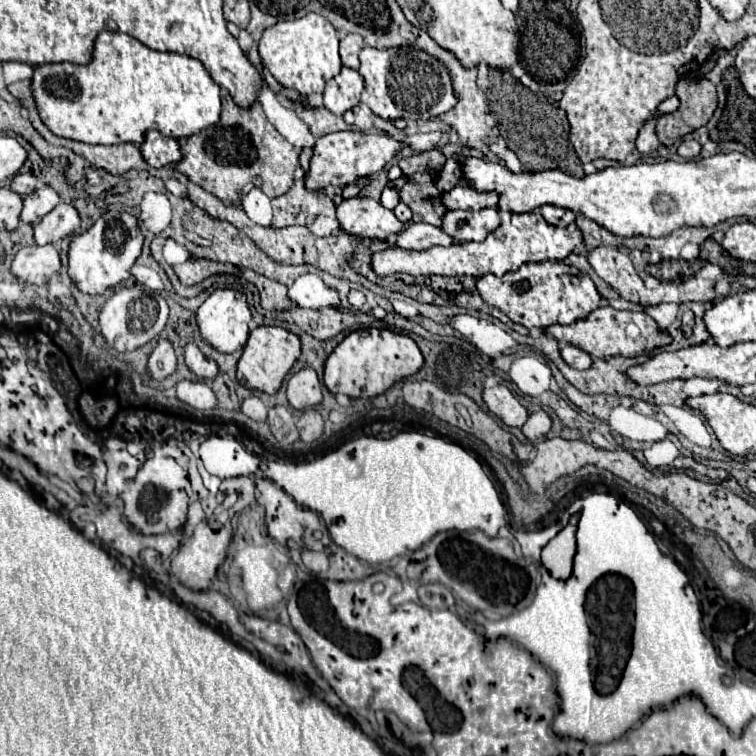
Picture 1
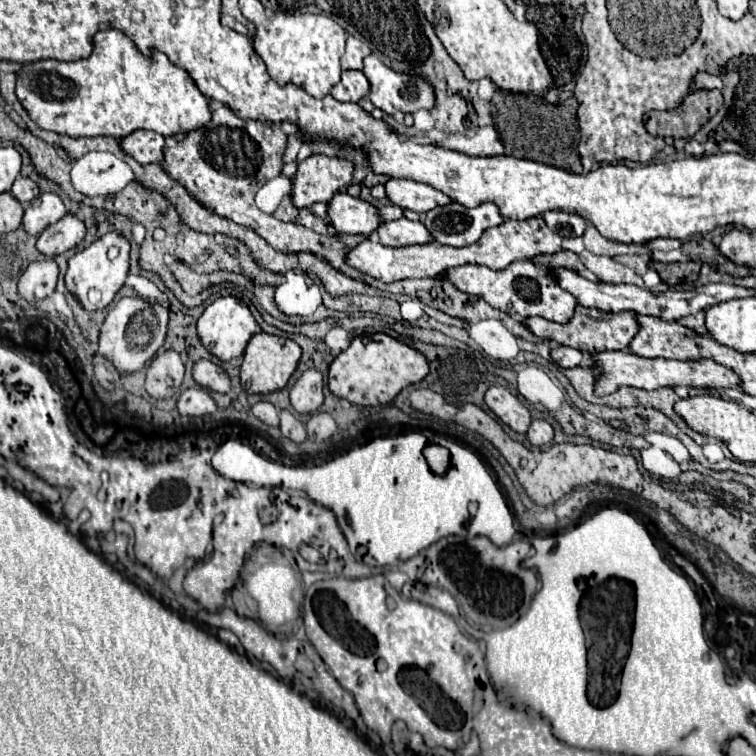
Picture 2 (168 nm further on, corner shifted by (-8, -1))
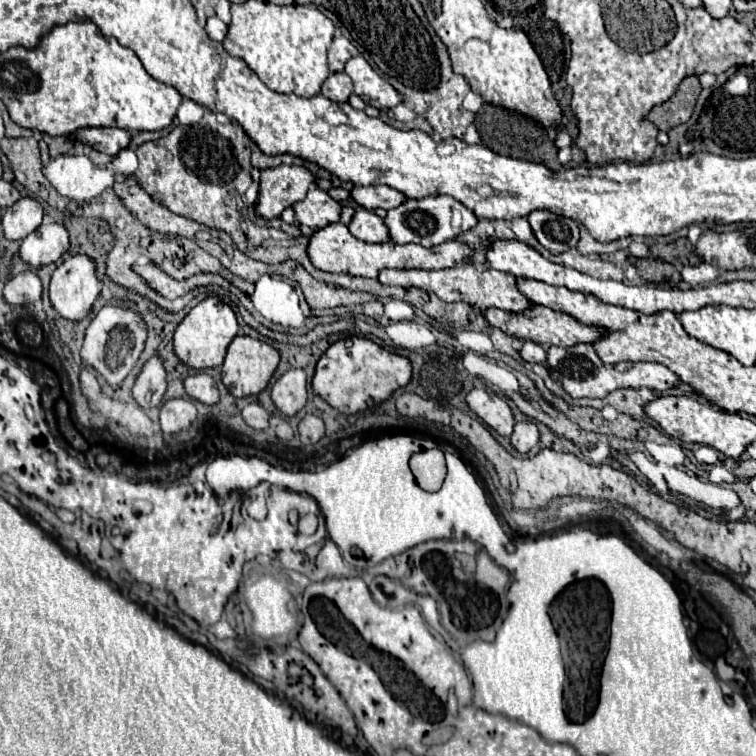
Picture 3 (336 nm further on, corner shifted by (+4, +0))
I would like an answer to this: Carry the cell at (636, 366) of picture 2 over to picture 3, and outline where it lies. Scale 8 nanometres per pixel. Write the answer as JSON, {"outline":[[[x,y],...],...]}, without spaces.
{"outline":[[[576,344],[570,348],[550,346],[546,352],[546,366],[550,370],[550,376],[572,398],[606,398],[610,392],[618,388],[650,388],[650,390],[664,392],[668,388],[674,388],[674,384],[678,382],[676,374],[672,374],[666,366],[660,366],[654,362],[604,364],[594,352],[592,344]]]}

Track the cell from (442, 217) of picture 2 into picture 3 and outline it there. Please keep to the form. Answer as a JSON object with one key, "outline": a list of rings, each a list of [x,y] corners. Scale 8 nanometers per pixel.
{"outline":[[[428,196],[424,200],[406,200],[400,206],[388,210],[384,224],[388,228],[390,240],[396,244],[414,242],[420,246],[436,246],[446,240],[454,240],[458,234],[476,226],[476,216],[450,196]]]}

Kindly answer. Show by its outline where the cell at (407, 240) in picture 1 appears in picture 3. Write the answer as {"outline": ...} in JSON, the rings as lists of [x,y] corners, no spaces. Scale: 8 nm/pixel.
{"outline":[[[356,206],[356,212],[348,224],[348,230],[362,242],[388,242],[388,230],[384,230],[384,220],[362,206]]]}

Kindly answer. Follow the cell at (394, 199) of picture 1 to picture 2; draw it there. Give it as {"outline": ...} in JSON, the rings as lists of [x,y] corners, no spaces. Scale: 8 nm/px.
{"outline":[[[384,205],[380,209],[380,215],[384,215],[384,219],[388,219],[388,221],[396,221],[396,219],[404,217],[404,209],[400,205]]]}

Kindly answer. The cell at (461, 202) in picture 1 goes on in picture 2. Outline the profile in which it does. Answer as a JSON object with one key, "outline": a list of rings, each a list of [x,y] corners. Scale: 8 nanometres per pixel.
{"outline":[[[390,179],[386,183],[386,195],[392,203],[416,213],[428,213],[440,205],[452,203],[452,199],[442,191],[410,179]]]}

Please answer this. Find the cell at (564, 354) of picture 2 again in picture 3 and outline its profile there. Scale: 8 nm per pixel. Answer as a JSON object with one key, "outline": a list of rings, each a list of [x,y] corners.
{"outline":[[[522,342],[522,348],[518,354],[524,362],[536,362],[536,364],[544,362],[544,358],[546,358],[546,350],[536,342]]]}

